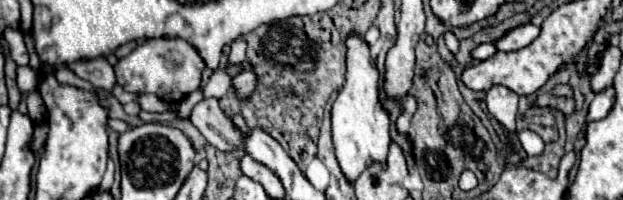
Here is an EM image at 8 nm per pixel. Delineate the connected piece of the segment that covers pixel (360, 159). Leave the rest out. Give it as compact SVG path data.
M352 34L346 40L348 46L348 72L346 72L346 84L338 92L338 98L332 104L332 140L336 148L336 158L340 162L340 168L348 182L354 182L370 164L386 164L388 146L390 146L390 120L388 112L382 108L378 100L378 80L380 74L370 60L370 48L368 44Z

